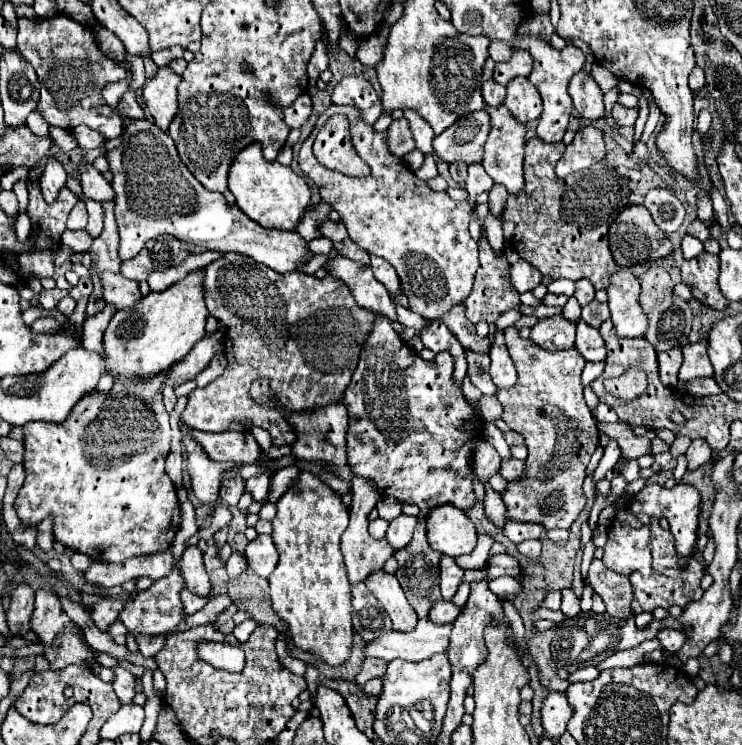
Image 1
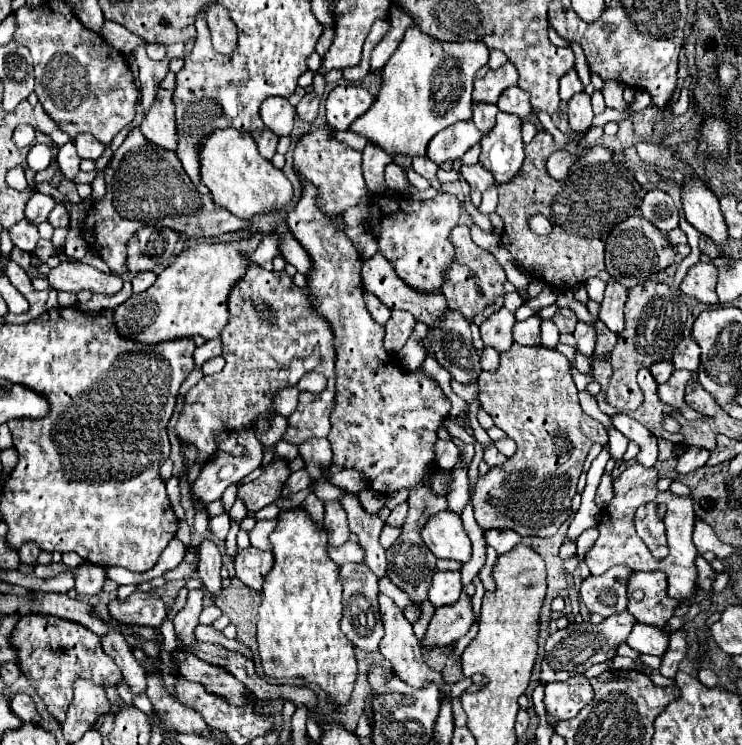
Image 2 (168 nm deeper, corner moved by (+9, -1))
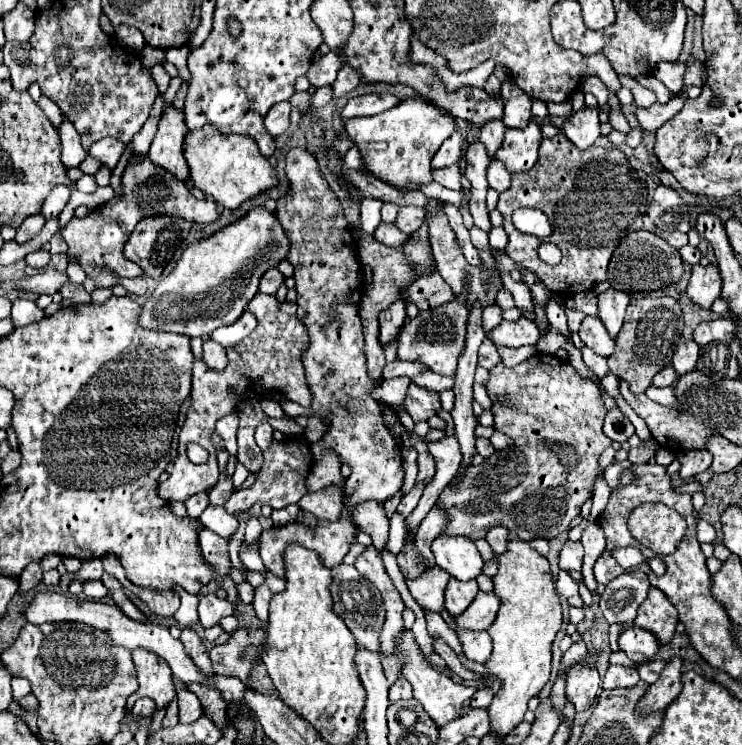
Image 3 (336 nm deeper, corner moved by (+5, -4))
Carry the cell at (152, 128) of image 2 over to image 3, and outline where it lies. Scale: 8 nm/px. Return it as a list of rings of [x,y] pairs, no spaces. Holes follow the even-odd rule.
[[[171,105],[163,111],[159,129],[149,149],[149,159],[153,163],[163,165],[163,169],[167,169],[169,173],[173,173],[183,181],[189,179],[189,167],[183,157],[183,143],[185,143],[187,131],[189,129],[185,127],[183,111]]]

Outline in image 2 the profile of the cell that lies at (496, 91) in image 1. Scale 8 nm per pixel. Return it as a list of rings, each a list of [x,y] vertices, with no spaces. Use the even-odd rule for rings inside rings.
[[[475,104],[473,106],[473,122],[481,130],[481,134],[489,134],[489,130],[493,130],[497,112],[499,110],[493,104]]]

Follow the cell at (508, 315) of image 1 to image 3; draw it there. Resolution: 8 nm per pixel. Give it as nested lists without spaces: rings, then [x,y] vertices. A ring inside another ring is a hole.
[[[497,347],[501,361],[505,363],[505,367],[513,367],[521,361],[525,361],[529,355],[533,355],[537,349],[535,347]]]

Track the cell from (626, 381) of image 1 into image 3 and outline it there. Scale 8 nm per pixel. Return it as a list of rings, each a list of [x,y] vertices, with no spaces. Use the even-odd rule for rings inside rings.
[[[637,297],[627,307],[627,319],[615,339],[615,351],[609,355],[609,369],[629,383],[631,393],[639,395],[649,385],[655,373],[671,365],[671,357],[681,341],[683,313],[673,297]]]

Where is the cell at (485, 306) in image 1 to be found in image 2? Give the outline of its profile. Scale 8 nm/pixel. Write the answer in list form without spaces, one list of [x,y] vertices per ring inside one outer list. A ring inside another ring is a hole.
[[[455,226],[449,240],[453,242],[455,256],[453,264],[449,264],[449,270],[445,270],[445,286],[441,288],[441,292],[445,294],[447,306],[451,310],[459,310],[471,324],[481,324],[503,306],[503,282],[507,280],[505,270],[491,252],[479,248],[471,240],[469,226]]]

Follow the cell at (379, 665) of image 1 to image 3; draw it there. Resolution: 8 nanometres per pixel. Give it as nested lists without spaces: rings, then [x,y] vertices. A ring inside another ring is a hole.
[[[397,679],[391,687],[389,687],[389,701],[395,703],[397,699],[411,699],[413,693],[411,693],[411,685],[409,681],[405,679]]]

